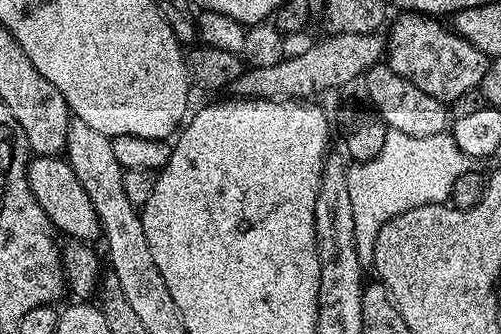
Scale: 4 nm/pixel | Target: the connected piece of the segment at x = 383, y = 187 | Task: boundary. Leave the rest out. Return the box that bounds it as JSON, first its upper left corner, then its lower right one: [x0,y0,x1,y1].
[347,129,472,268]

